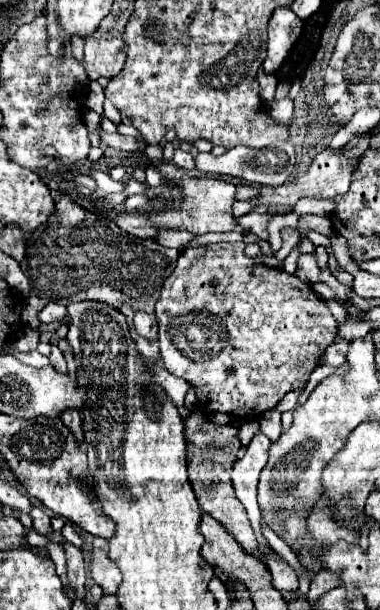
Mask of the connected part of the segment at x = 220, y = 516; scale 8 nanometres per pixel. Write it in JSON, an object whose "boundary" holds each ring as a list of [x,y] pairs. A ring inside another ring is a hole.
{"boundary":[[[191,411],[183,421],[185,421],[185,443],[187,443],[187,469],[189,469],[189,479],[197,495],[199,507],[211,517],[215,517],[223,527],[227,527],[245,553],[265,563],[265,555],[273,553],[273,549],[269,545],[259,545],[251,529],[247,511],[237,499],[233,485],[231,485],[231,469],[233,469],[233,463],[237,461],[237,451],[241,447],[237,439],[237,427],[215,425],[209,419],[201,421],[201,413],[197,411]]]}

